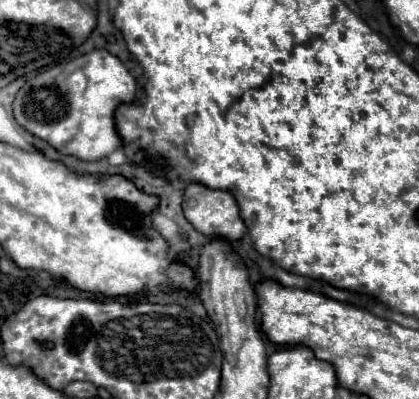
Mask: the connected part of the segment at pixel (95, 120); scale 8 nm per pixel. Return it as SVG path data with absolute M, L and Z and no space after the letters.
M96 49L68 63L60 63L34 79L30 79L16 95L16 121L36 137L48 141L64 155L74 155L82 161L98 161L122 147L122 139L116 131L114 111L120 103L132 103L138 97L138 83L130 69L106 49Z

